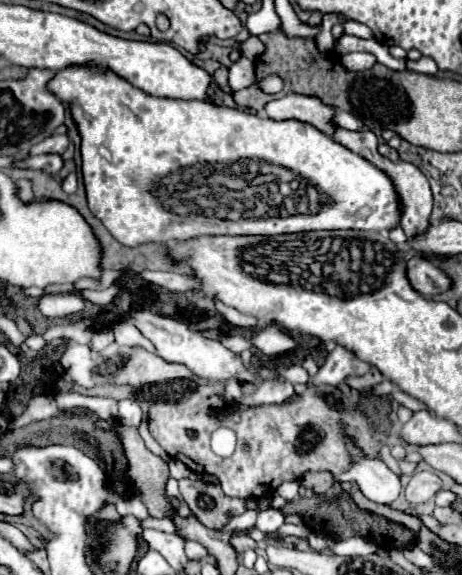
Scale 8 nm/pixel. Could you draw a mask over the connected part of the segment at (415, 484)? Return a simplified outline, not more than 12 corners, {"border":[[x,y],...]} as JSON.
{"border":[[416,472],[406,488],[412,504],[428,502],[442,488],[436,474]]}

